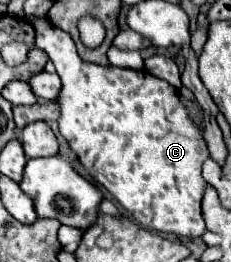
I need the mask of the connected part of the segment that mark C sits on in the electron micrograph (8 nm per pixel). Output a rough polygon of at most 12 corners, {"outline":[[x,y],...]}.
{"outline":[[33,19],[59,131],[143,227],[201,237],[209,157],[177,91]]}

